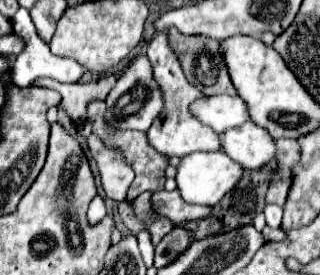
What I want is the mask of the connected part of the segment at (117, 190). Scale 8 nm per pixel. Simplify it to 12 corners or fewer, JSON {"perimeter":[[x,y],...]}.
{"perimeter":[[96,134],[86,138],[106,196],[124,200],[134,180],[120,152]]}

